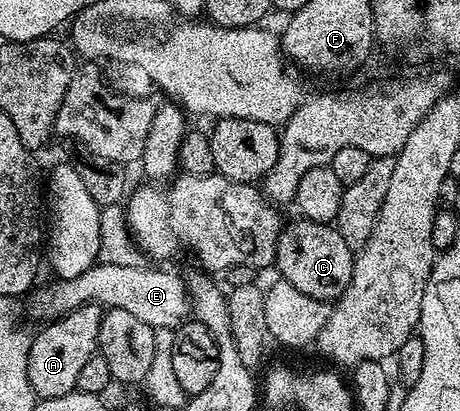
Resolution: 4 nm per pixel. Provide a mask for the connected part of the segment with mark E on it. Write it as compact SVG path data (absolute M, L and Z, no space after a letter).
M138 263L133 264L92 264L89 270L85 270L77 278L72 280L59 280L51 289L40 287L32 291L29 296L31 300L31 312L39 319L39 322L47 322L52 318L58 318L69 314L75 308L80 308L83 304L92 302L106 306L107 308L120 308L129 314L136 316L140 322L145 322L150 328L162 330L174 330L184 323L189 316L189 293L184 277L178 276L175 272L162 272L159 268L139 268Z

